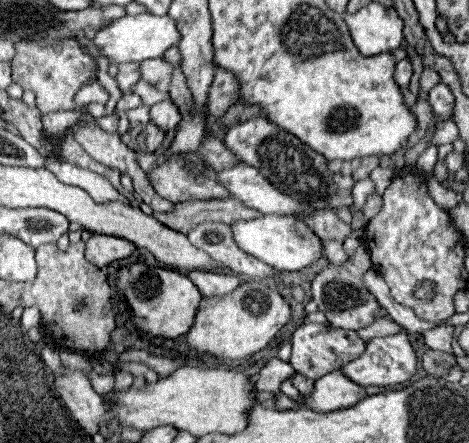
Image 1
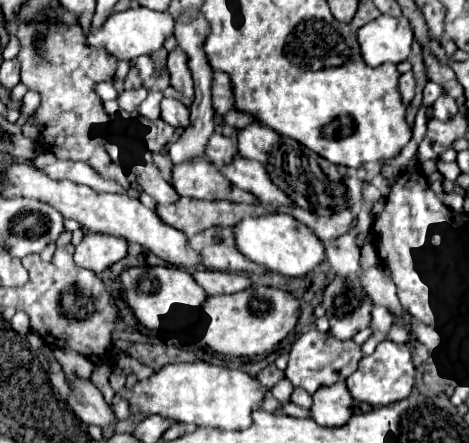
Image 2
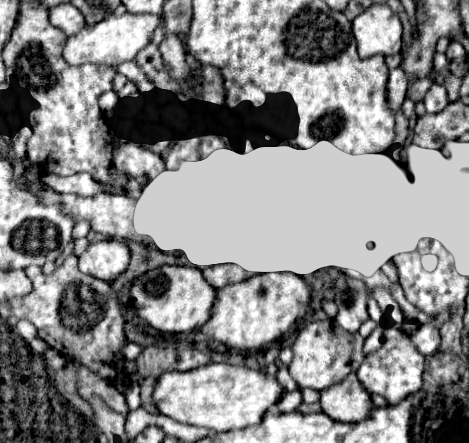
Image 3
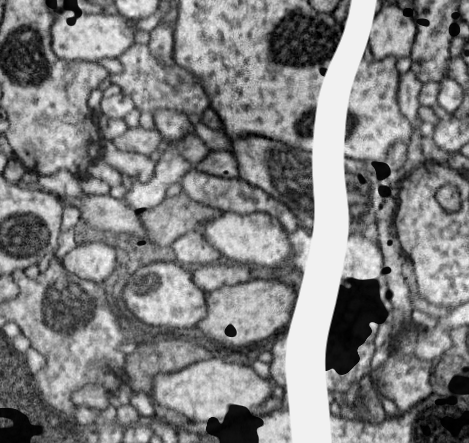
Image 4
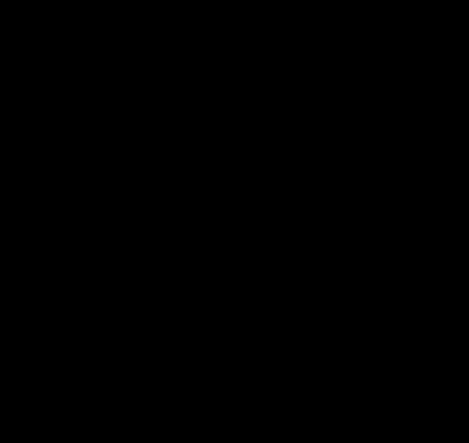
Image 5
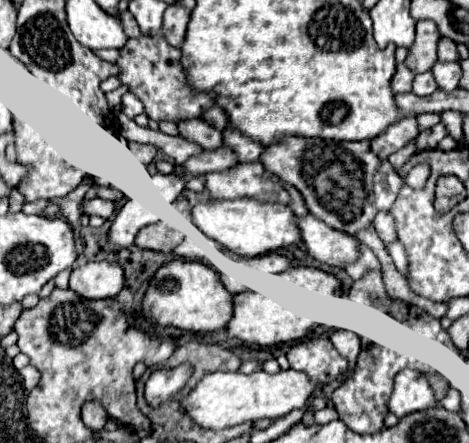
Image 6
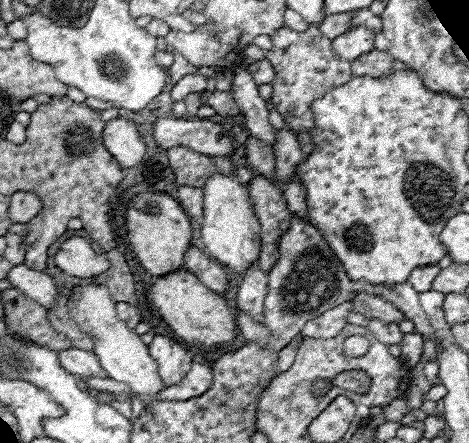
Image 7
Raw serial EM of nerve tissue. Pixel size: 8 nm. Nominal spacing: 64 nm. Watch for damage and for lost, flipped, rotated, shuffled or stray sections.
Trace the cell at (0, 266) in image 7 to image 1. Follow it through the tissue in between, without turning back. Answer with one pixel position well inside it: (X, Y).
(160, 439)

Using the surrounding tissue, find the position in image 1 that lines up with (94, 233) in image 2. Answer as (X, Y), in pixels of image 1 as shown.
(100, 233)

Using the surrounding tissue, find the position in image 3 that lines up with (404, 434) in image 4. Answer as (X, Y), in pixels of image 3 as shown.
(400, 429)

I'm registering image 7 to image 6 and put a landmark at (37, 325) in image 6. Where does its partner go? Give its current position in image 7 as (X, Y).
(62, 112)

